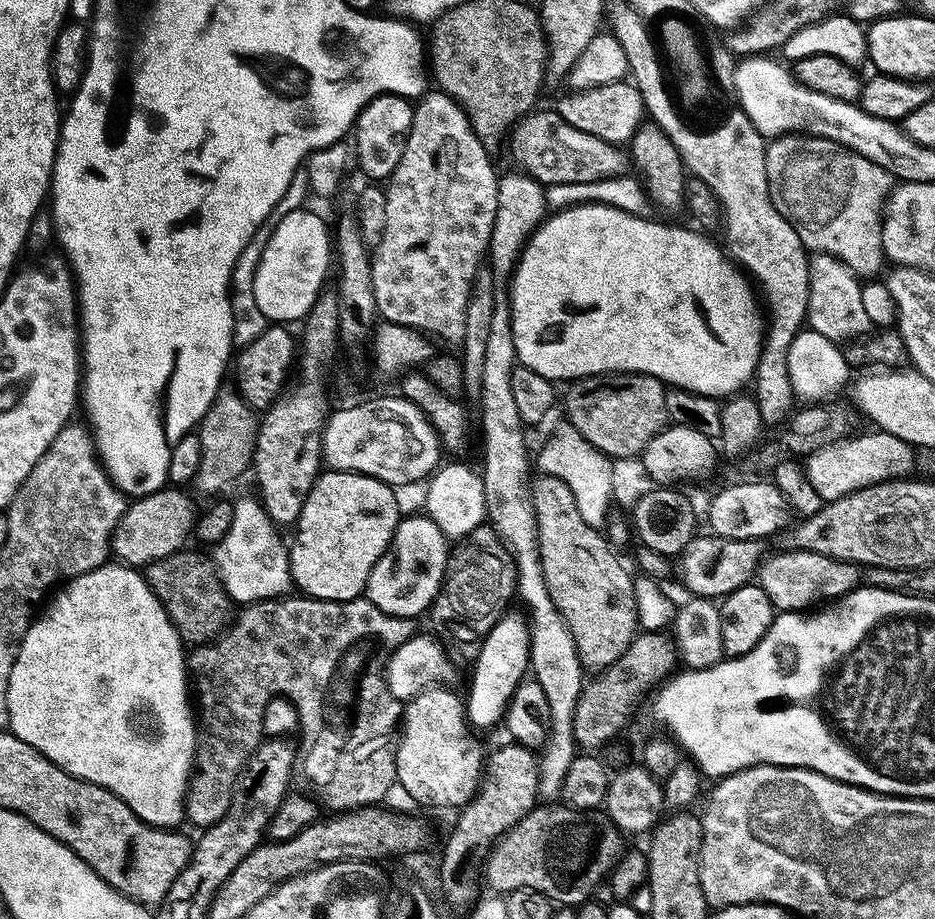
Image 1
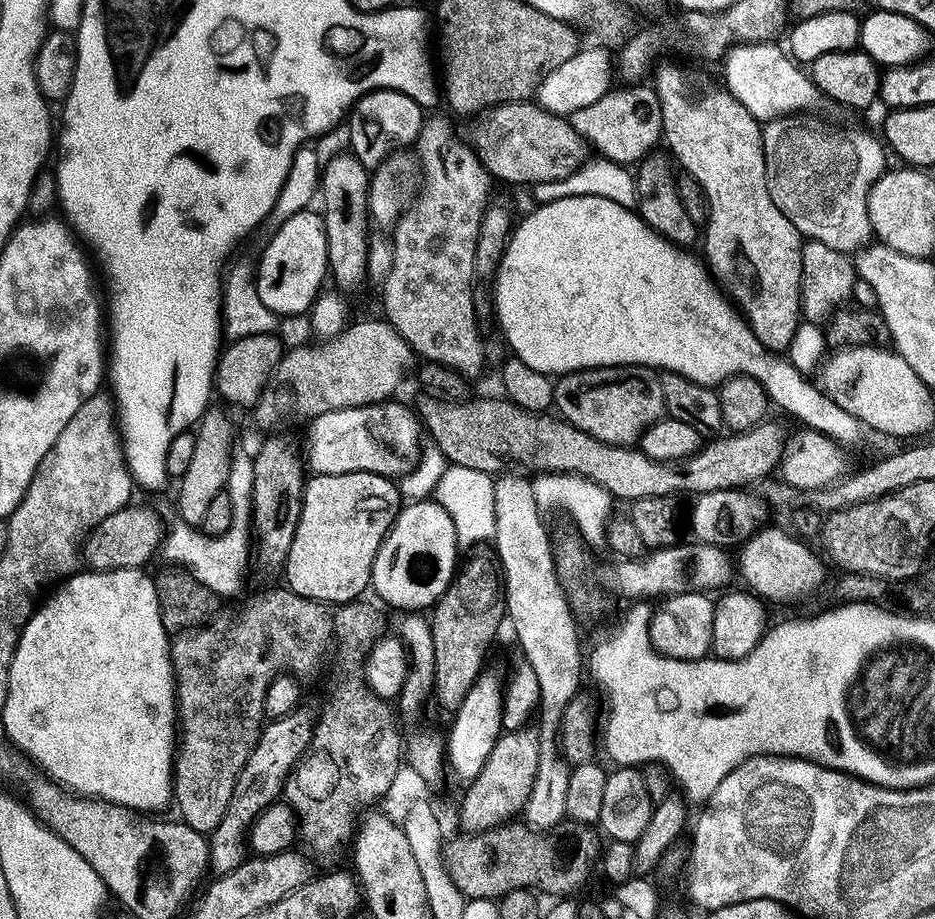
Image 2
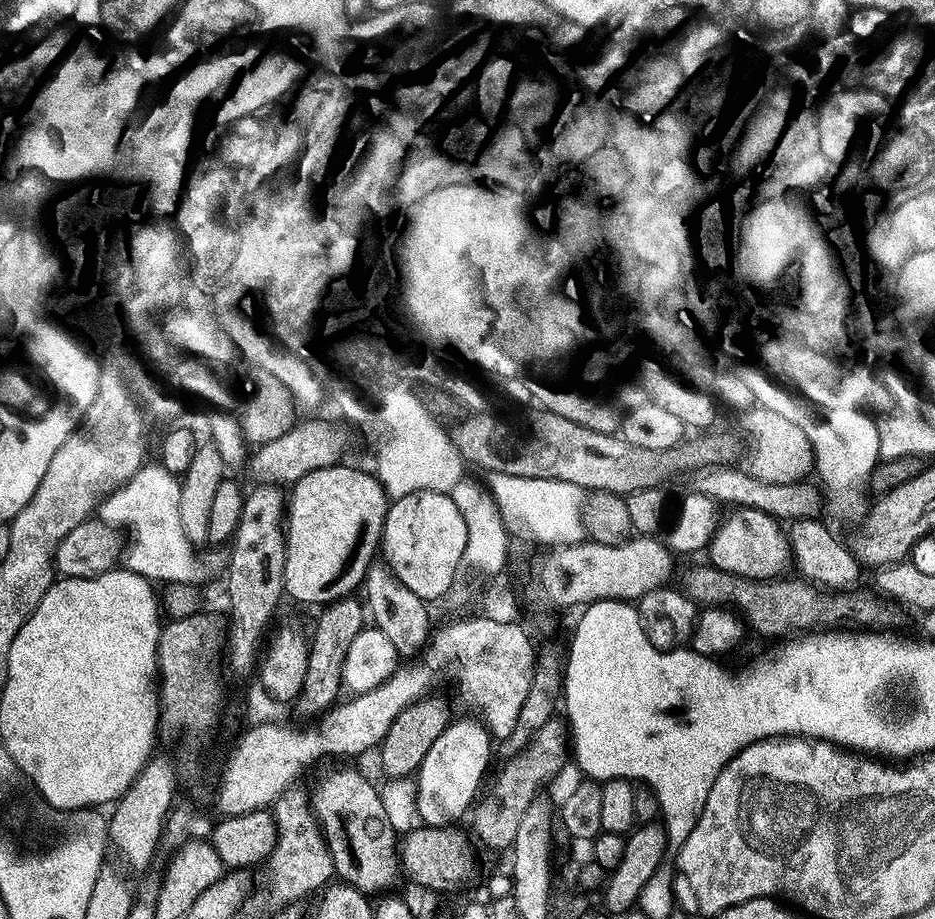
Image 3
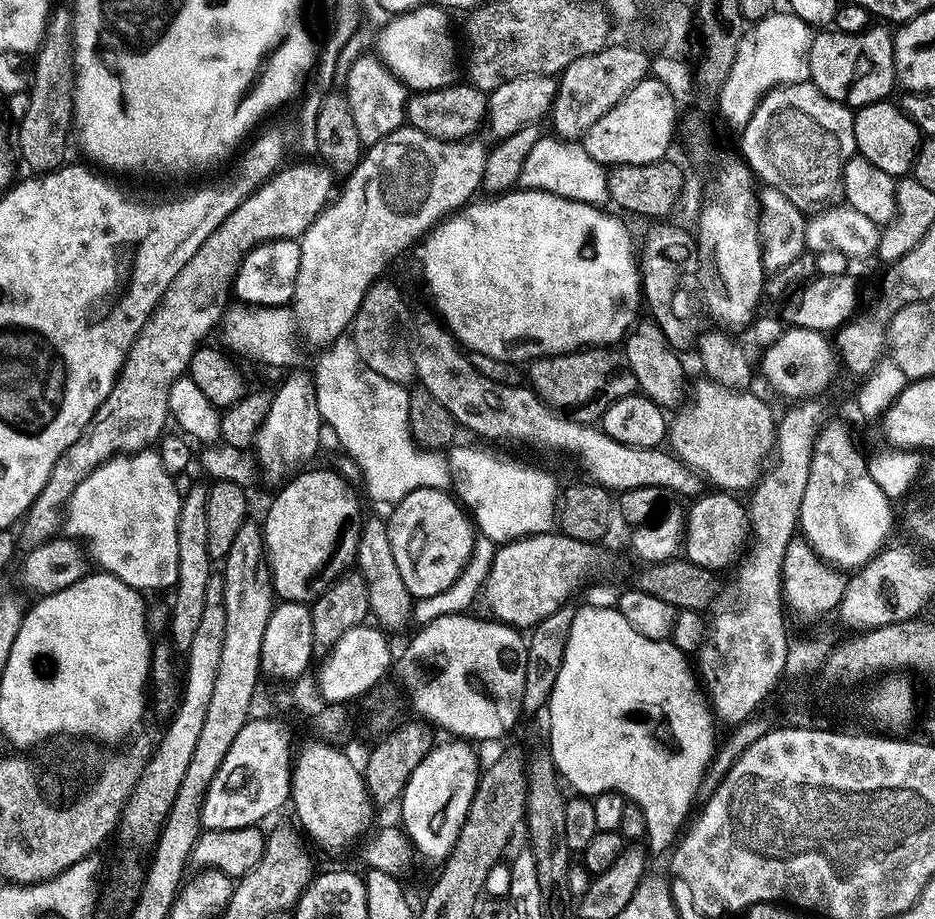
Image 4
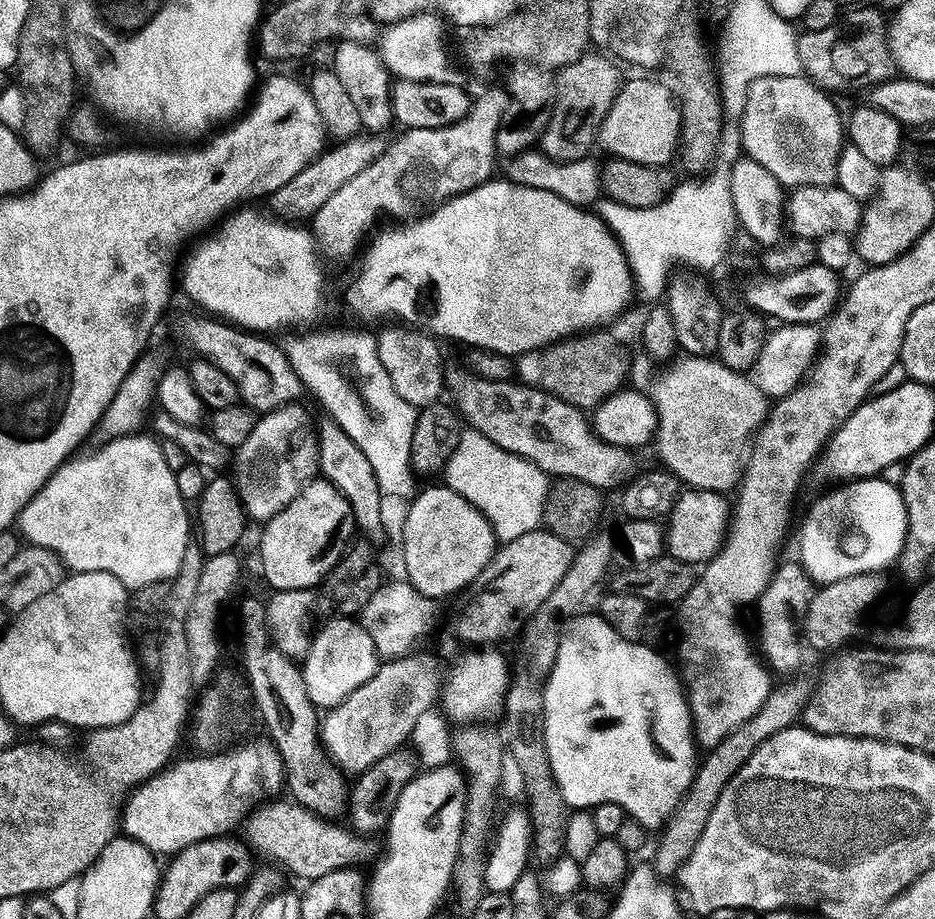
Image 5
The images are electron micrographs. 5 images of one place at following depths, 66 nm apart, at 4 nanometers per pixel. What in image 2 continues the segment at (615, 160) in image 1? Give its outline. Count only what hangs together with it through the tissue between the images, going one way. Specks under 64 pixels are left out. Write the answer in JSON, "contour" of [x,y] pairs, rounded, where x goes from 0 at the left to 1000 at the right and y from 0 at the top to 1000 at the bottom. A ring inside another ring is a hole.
{"contour":[[[553,111],[527,114],[513,129],[516,131],[507,141],[505,158],[509,170],[529,197],[540,196],[543,200],[565,200],[565,202],[597,198],[619,186],[630,173],[629,153],[622,151],[612,140],[611,134],[604,127],[585,122],[576,112]]]}

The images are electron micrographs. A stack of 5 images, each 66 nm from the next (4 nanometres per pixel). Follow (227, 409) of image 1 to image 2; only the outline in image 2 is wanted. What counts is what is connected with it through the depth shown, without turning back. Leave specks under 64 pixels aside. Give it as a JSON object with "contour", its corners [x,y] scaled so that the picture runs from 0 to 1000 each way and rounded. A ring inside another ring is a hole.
{"contour":[[[224,443],[222,447],[214,454],[212,465],[207,470],[210,484],[206,498],[204,498],[203,507],[199,510],[199,516],[191,519],[190,522],[193,532],[188,535],[188,544],[193,559],[191,565],[198,570],[212,572],[228,542],[233,536],[241,534],[243,529],[250,480],[248,480],[248,461],[244,458],[243,450],[239,448],[241,445],[235,444]]]}

